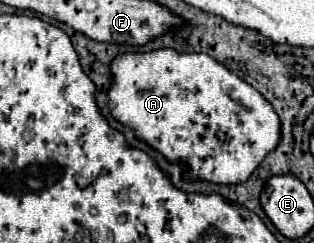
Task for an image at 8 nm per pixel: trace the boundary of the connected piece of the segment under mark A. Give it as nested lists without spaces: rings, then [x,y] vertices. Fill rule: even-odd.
[[[174,49],[120,53],[112,59],[110,73],[112,83],[106,95],[112,117],[130,127],[140,141],[162,153],[166,161],[184,165],[184,181],[200,179],[216,185],[240,185],[248,181],[252,171],[278,145],[280,121],[272,105],[206,53],[178,53]]]

